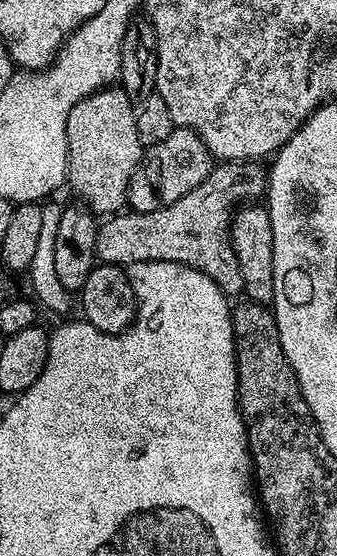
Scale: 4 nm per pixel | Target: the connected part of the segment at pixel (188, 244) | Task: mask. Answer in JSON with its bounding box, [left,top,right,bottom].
[96,161,266,296]

